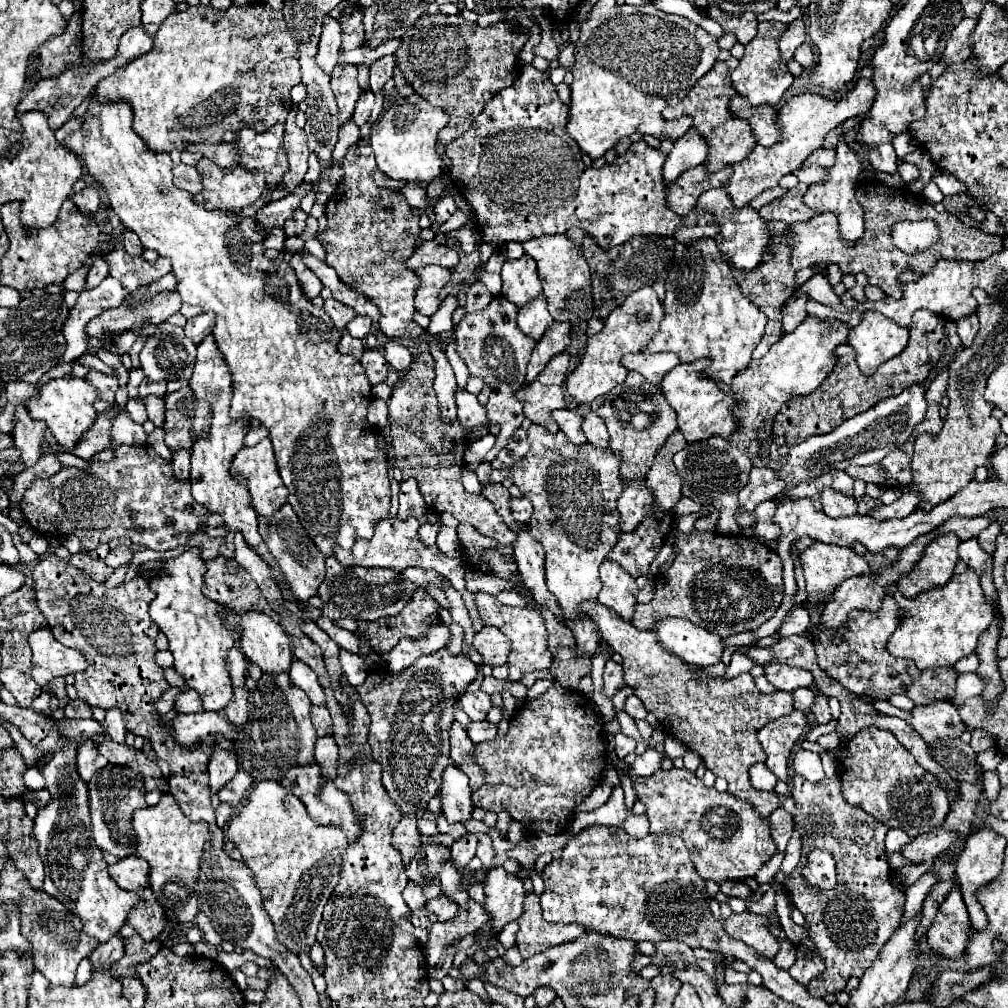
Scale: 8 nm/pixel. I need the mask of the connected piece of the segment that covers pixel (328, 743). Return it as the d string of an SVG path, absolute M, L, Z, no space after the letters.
M322 736L316 740L316 762L322 770L324 778L336 776L336 760L338 760L338 746L332 736Z

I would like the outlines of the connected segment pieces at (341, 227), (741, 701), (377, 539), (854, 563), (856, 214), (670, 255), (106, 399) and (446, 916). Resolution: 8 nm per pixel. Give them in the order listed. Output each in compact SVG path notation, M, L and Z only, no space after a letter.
M368 144L350 146L348 154L342 160L344 178L326 204L328 224L320 234L320 238L326 242L326 264L338 272L344 284L368 296L380 308L380 330L388 338L421 339L429 344L435 360L434 390L442 408L442 418L454 420L456 408L452 394L456 388L456 379L453 370L444 356L439 340L414 322L414 294L420 286L420 276L406 266L406 260L414 254L416 248L420 234L420 214L412 206L408 206L400 190L380 188L374 182L376 164L372 162L374 152Z
M598 602L586 604L586 614L596 620L610 648L624 658L622 666L626 668L626 686L630 686L644 702L646 710L658 718L664 732L672 734L686 744L686 748L694 750L706 768L710 768L716 776L726 778L728 792L754 804L758 814L768 816L778 810L778 794L756 790L750 784L748 770L756 762L766 762L766 754L756 740L758 728L780 718L784 712L792 712L792 694L780 690L774 694L762 694L748 672L726 680L708 674L700 666L690 666L672 652L666 652L654 630L638 630L632 626L632 622L622 620L618 614L610 612L610 608Z
M388 518L388 520L380 520L374 526L374 536L370 540L358 538L354 542L354 546L350 550L342 550L338 548L338 544L334 544L334 558L342 564L342 566L382 566L382 568L390 568L396 572L402 572L408 566L420 566L424 570L436 570L440 572L444 578L448 578L452 582L452 586L462 594L464 604L470 612L476 612L476 604L474 604L474 596L464 588L464 564L462 558L446 558L436 546L426 548L418 536L418 520L416 518L408 518L406 522L398 520L398 518Z
M814 542L810 548L806 548L802 552L802 568L804 568L804 578L806 578L806 600L822 606L828 604L832 600L832 594L836 590L836 586L840 586L846 578L850 576L864 576L864 574L872 574L870 566L866 564L866 560L862 556L858 556L852 548L842 548L836 544L822 544L822 542Z
M844 138L838 140L836 144L836 164L830 168L828 172L828 180L824 180L822 184L810 184L808 192L804 194L804 202L818 210L818 212L826 212L826 210L832 210L838 214L838 220L840 220L840 234L846 242L854 242L862 236L864 232L864 220L862 220L862 208L860 204L856 202L854 198L854 190L856 190L856 184L860 182L862 178L862 170L864 170L864 164L862 160L858 158L858 154L848 146L848 142Z
M584 234L582 252L592 272L592 292L594 292L594 314L588 320L588 336L600 332L610 312L616 310L634 290L666 280L674 262L674 244L676 240L670 236L634 236L632 240L620 246L604 250L588 234Z
M90 370L84 380L88 384L96 386L96 392L98 392L98 398L94 402L94 410L96 412L104 412L104 410L114 406L114 394L118 390L118 378L106 376L106 374L98 372L98 370Z
M438 896L438 898L428 900L428 902L426 902L426 908L428 908L432 914L436 914L436 918L438 918L440 922L450 920L450 918L454 918L454 916L458 914L458 904L456 904L452 898L448 898L448 896Z

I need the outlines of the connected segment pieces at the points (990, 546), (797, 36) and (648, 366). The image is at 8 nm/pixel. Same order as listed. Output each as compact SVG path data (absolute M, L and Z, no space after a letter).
M994 522L990 524L988 528L984 528L980 534L978 534L978 542L982 544L982 548L992 554L994 552L994 542L996 542L996 536L1000 534L1000 522Z
M794 20L788 30L782 34L782 40L780 40L780 54L782 54L782 62L786 64L788 60L794 58L794 52L796 48L804 42L804 22L802 20Z
M636 352L636 354L626 354L622 358L622 364L628 370L640 372L648 382L660 384L664 374L680 364L680 358L674 352L656 352L656 354Z

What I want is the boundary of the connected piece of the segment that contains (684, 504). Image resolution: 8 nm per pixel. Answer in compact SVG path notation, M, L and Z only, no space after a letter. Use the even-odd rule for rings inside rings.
M684 496L678 500L678 506L674 506L676 514L692 514L692 512L704 512L704 510L706 510L706 506L700 506L700 504L684 498Z

